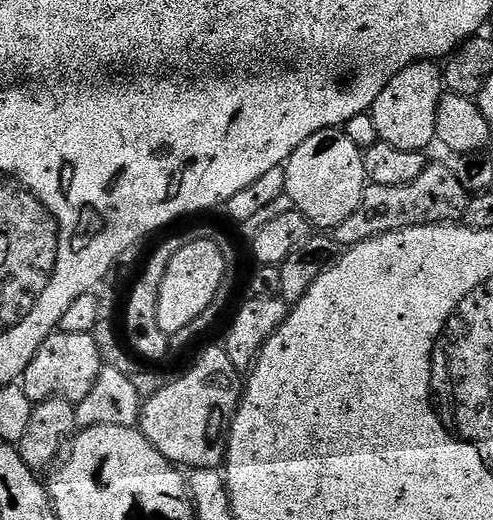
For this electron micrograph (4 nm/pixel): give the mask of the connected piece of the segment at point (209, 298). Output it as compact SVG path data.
M202 235L196 237L196 241L184 240L181 251L169 259L169 267L161 283L161 299L157 299L157 323L161 323L161 331L168 335L181 331L181 327L189 327L197 315L202 315L205 307L209 307L219 294L221 283L229 276L229 259L221 251L219 242Z

